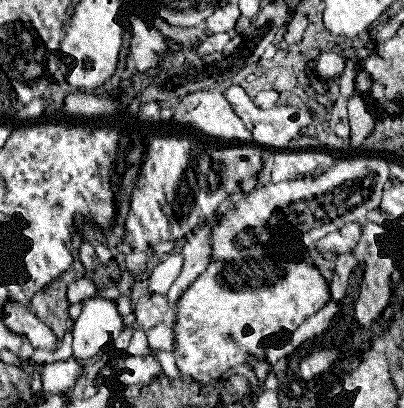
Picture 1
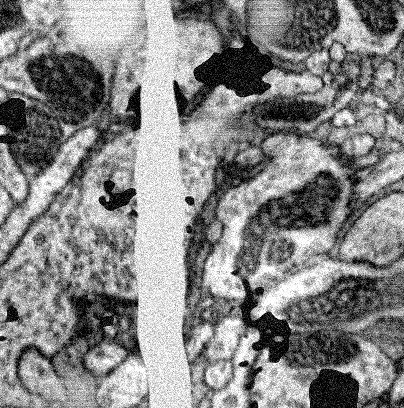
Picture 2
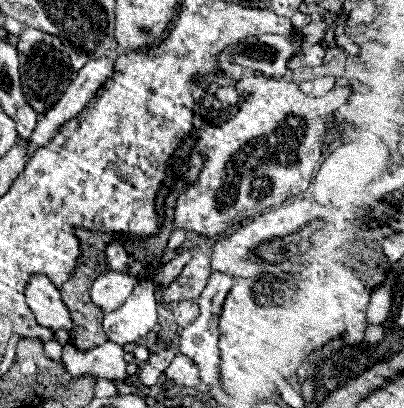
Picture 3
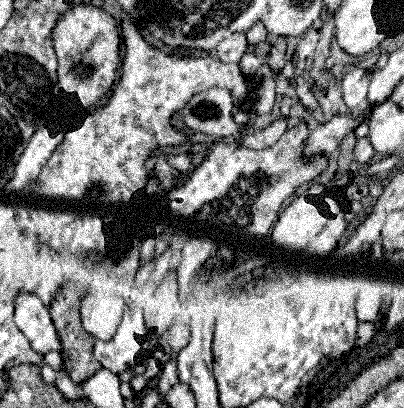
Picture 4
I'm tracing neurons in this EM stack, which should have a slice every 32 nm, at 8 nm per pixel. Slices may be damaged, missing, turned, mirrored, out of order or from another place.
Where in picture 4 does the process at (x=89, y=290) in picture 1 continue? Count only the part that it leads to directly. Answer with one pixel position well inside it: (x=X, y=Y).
(x=100, y=316)

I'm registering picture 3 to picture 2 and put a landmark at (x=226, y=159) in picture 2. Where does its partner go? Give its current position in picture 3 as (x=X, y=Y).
(x=201, y=97)

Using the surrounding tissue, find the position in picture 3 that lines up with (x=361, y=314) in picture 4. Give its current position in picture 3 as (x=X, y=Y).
(x=372, y=314)

